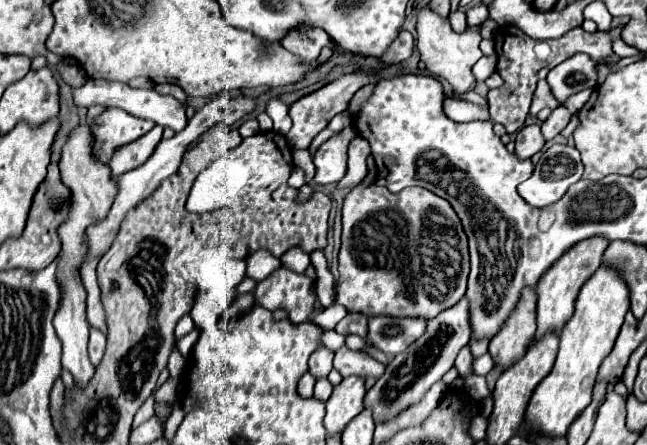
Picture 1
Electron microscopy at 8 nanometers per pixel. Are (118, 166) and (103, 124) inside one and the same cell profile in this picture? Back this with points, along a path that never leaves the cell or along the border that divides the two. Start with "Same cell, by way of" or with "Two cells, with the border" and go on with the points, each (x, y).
Two cells, with the border (109, 166), (112, 157), (120, 147), (128, 146), (128, 143), (136, 141), (136, 139), (151, 131), (155, 125)

